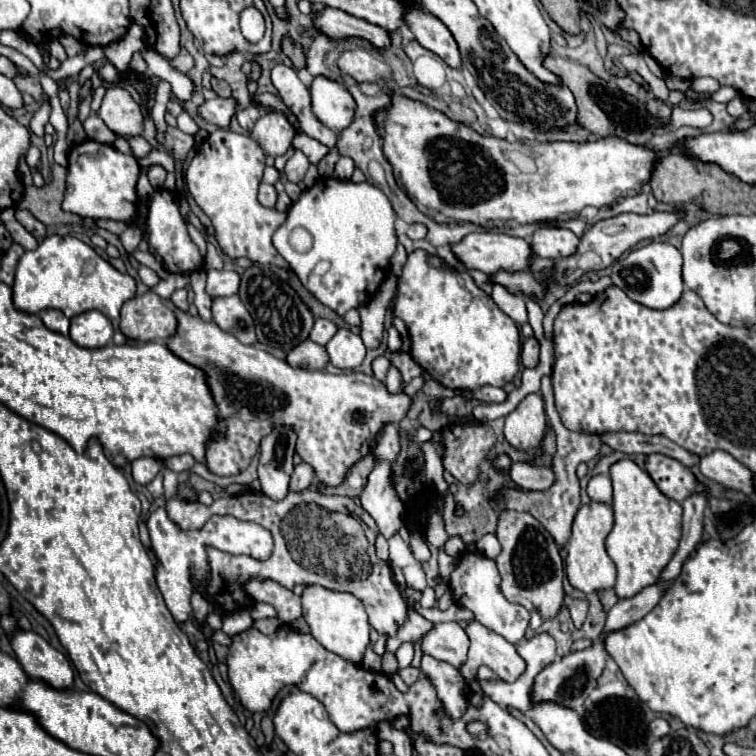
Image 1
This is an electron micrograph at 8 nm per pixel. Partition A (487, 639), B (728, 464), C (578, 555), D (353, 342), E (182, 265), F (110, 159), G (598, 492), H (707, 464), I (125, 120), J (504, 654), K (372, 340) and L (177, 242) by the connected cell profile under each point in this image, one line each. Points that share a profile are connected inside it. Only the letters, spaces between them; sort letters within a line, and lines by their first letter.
A J
B H
C
D
E L
F
G
I
K

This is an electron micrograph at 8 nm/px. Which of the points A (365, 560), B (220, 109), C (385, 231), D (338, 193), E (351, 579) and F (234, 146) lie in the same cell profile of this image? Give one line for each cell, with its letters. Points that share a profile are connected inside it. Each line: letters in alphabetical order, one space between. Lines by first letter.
A E
B
C D
F

